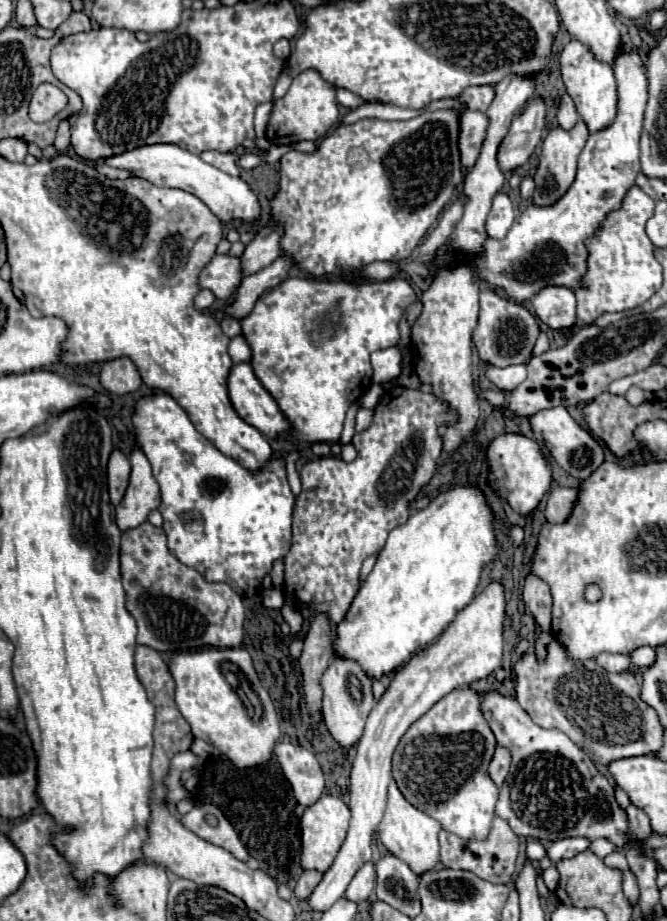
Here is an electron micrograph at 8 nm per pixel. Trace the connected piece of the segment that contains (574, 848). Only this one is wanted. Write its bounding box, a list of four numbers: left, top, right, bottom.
[546,838,590,862]

